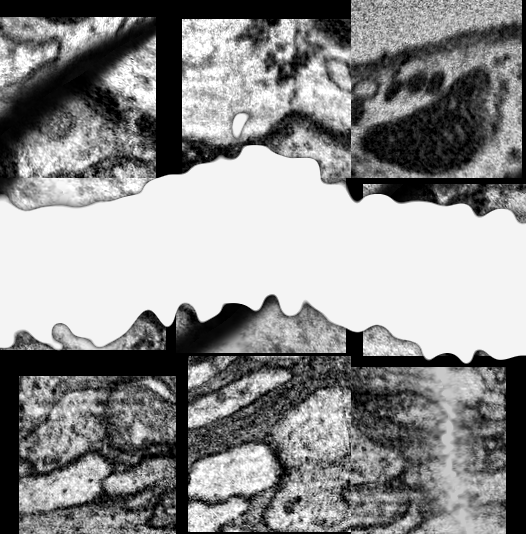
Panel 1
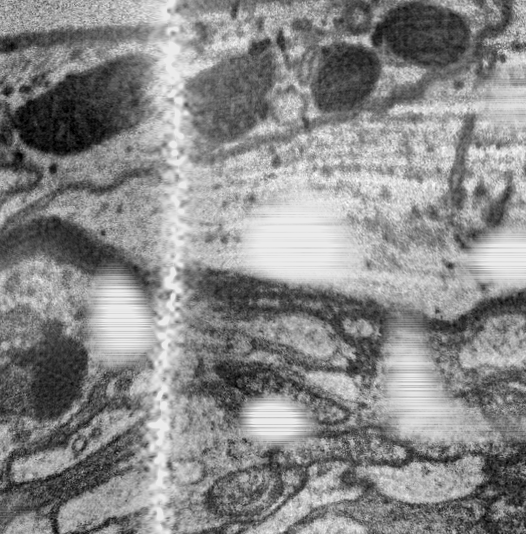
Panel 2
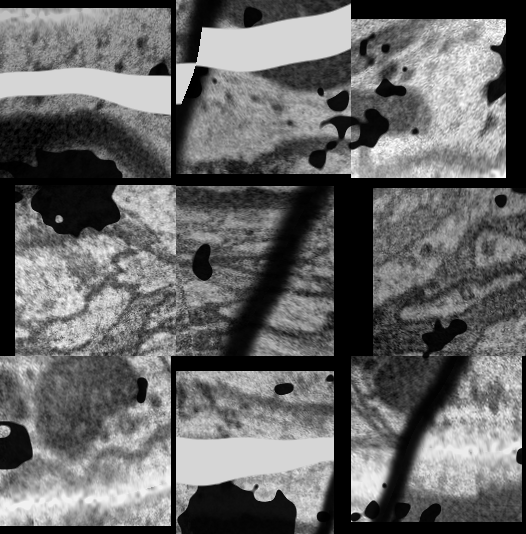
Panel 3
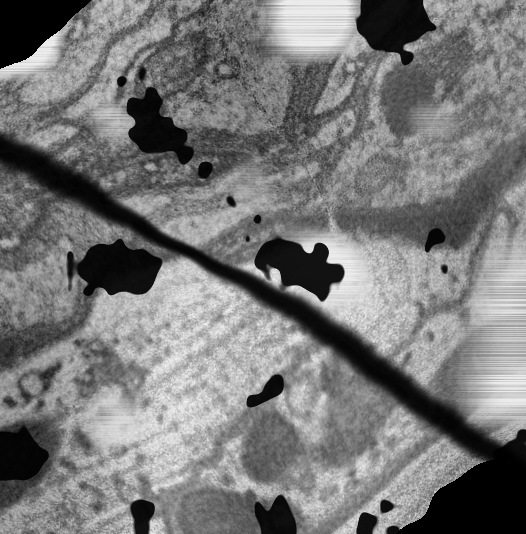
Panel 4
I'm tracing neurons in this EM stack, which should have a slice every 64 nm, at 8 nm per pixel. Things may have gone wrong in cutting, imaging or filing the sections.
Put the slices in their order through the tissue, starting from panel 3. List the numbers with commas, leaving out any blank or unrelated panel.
3, 1, 4, 2

